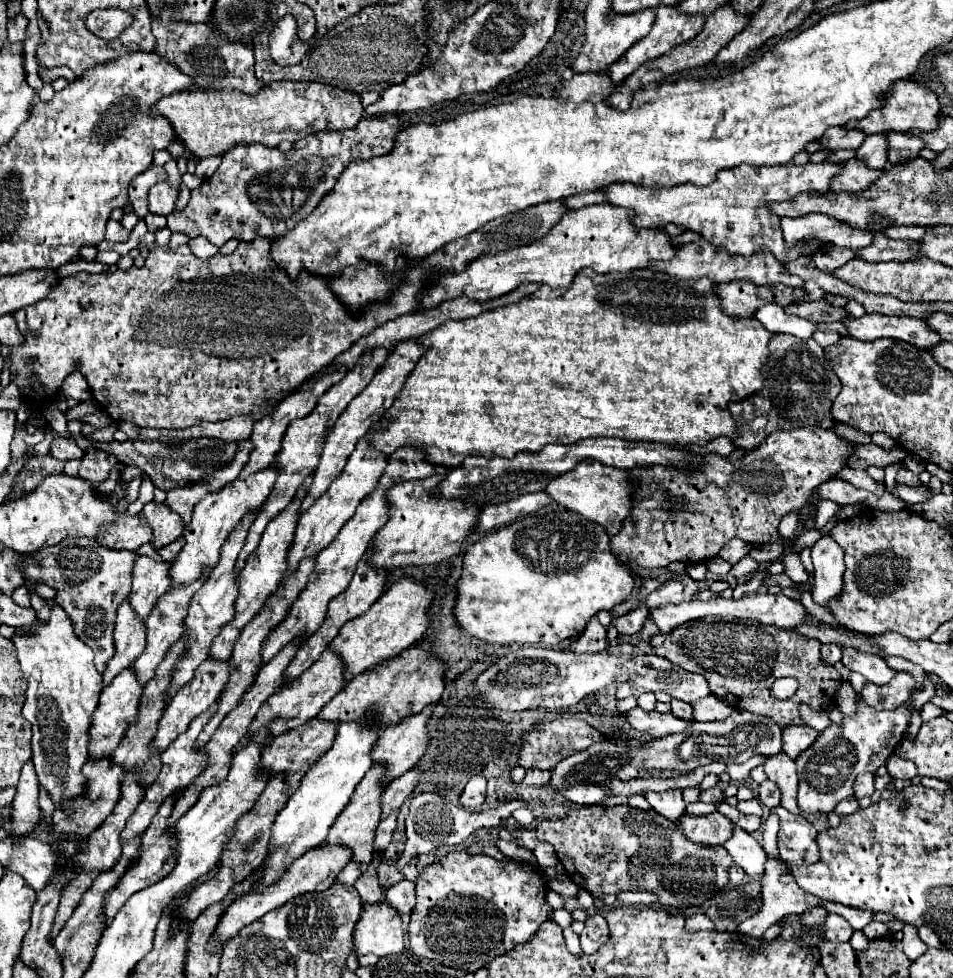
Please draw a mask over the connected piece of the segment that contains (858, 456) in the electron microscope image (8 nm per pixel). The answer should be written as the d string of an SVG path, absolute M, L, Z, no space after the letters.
M870 443L870 445L856 445L856 451L854 455L848 459L848 467L852 469L866 469L870 465L876 465L876 467L888 467L888 465L894 465L898 461L902 461L908 453L902 449L902 447L894 447L890 451Z

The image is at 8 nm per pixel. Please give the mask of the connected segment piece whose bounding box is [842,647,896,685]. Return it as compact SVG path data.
M852 647L844 649L842 663L850 671L856 671L856 673L864 675L874 685L886 685L896 675L896 671L892 667L888 667L886 661L880 655L864 653L864 651L858 651L858 649L852 649Z

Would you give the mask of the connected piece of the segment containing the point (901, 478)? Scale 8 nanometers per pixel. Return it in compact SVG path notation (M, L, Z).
M900 469L896 481L902 483L902 485L910 485L910 487L920 487L920 485L922 485L920 479L918 479L918 475L914 475L914 473L908 471L908 469Z

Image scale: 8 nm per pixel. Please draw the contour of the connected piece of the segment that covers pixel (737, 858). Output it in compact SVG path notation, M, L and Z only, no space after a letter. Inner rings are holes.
M732 825L732 837L724 843L724 847L732 855L734 863L746 871L746 875L762 877L766 853L752 835L748 835L738 825Z

